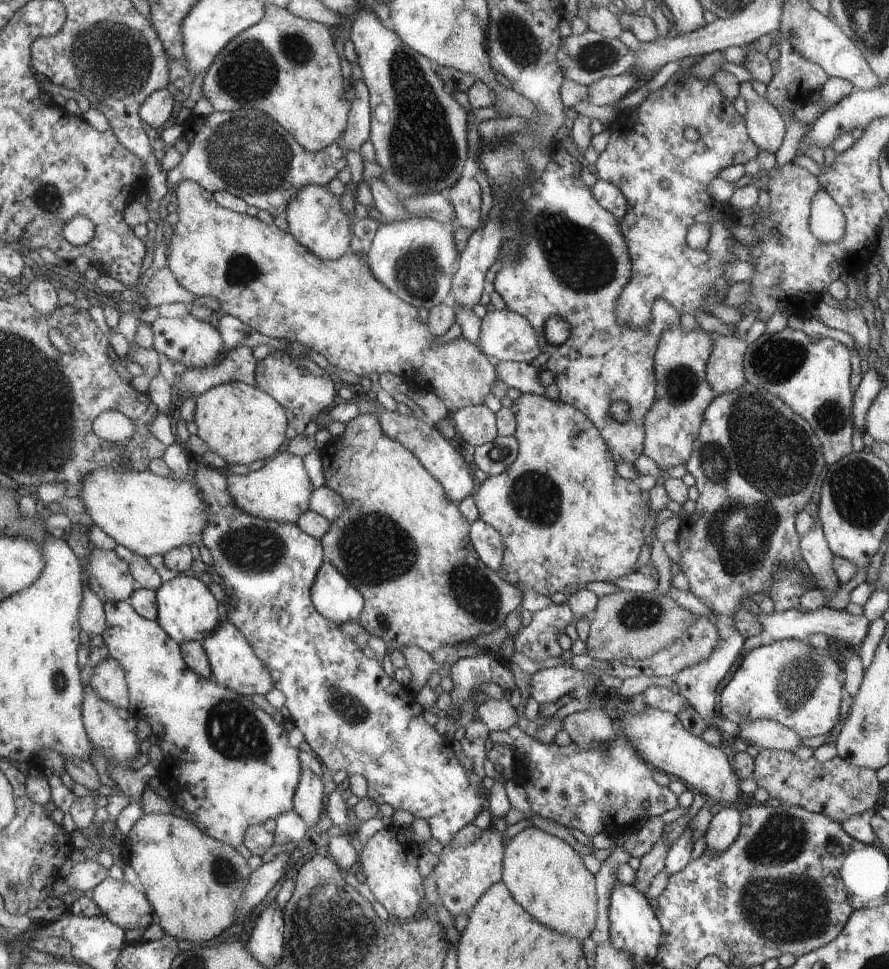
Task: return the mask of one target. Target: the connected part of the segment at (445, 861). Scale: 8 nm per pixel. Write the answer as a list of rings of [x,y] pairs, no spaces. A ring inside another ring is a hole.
[[[490,826],[482,830],[478,840],[468,846],[456,846],[448,843],[445,845],[439,862],[436,864],[432,874],[437,882],[438,894],[448,912],[453,917],[469,914],[471,909],[479,902],[480,897],[495,885],[503,880],[503,858],[506,852],[503,835]]]

